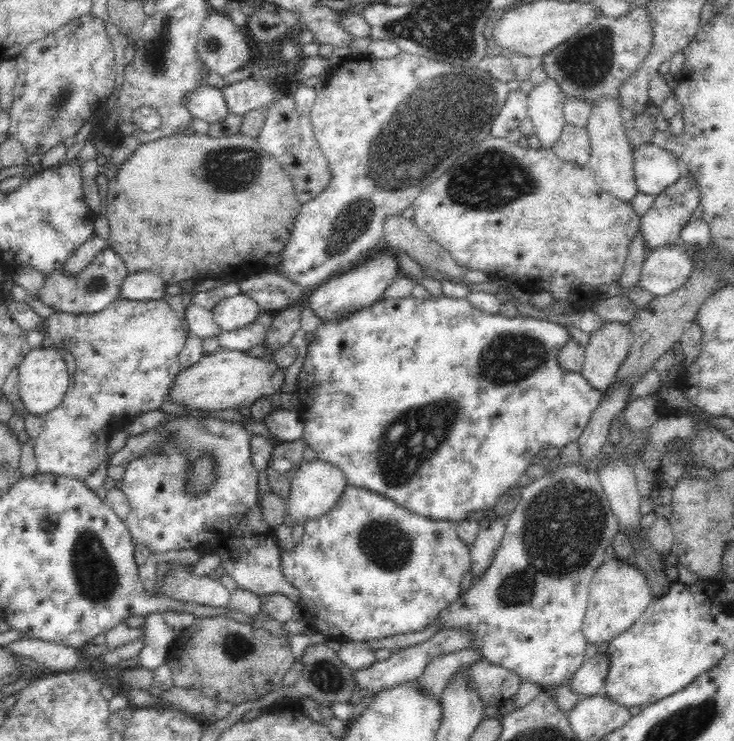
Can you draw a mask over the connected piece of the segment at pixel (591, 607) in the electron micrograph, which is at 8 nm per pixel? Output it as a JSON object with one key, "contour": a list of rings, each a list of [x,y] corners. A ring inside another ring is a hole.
{"contour":[[[608,558],[596,569],[589,586],[588,606],[581,629],[585,640],[593,645],[612,642],[645,614],[653,600],[647,578],[638,567],[622,559]]]}

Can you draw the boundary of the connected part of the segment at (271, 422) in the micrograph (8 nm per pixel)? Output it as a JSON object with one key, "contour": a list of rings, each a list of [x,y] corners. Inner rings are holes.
{"contour":[[[273,409],[272,414],[260,420],[269,428],[270,434],[280,441],[295,441],[303,438],[303,420],[297,410]]]}

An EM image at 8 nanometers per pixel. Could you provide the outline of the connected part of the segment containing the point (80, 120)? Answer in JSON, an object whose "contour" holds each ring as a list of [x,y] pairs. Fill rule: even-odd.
{"contour":[[[91,12],[67,22],[44,38],[31,42],[16,55],[16,62],[17,79],[9,112],[9,133],[20,142],[28,155],[43,156],[50,149],[64,143],[67,138],[78,134],[95,111],[102,108],[102,100],[106,100],[116,86],[114,52],[110,37],[106,33],[103,17],[95,17]]]}

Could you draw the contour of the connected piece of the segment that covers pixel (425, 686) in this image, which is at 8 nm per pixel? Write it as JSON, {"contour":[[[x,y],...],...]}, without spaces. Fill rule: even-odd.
{"contour":[[[476,646],[467,647],[461,651],[440,654],[438,657],[430,658],[423,676],[418,678],[420,688],[441,701],[448,680],[463,666],[469,667],[481,661],[481,652],[478,650],[480,649]]]}

